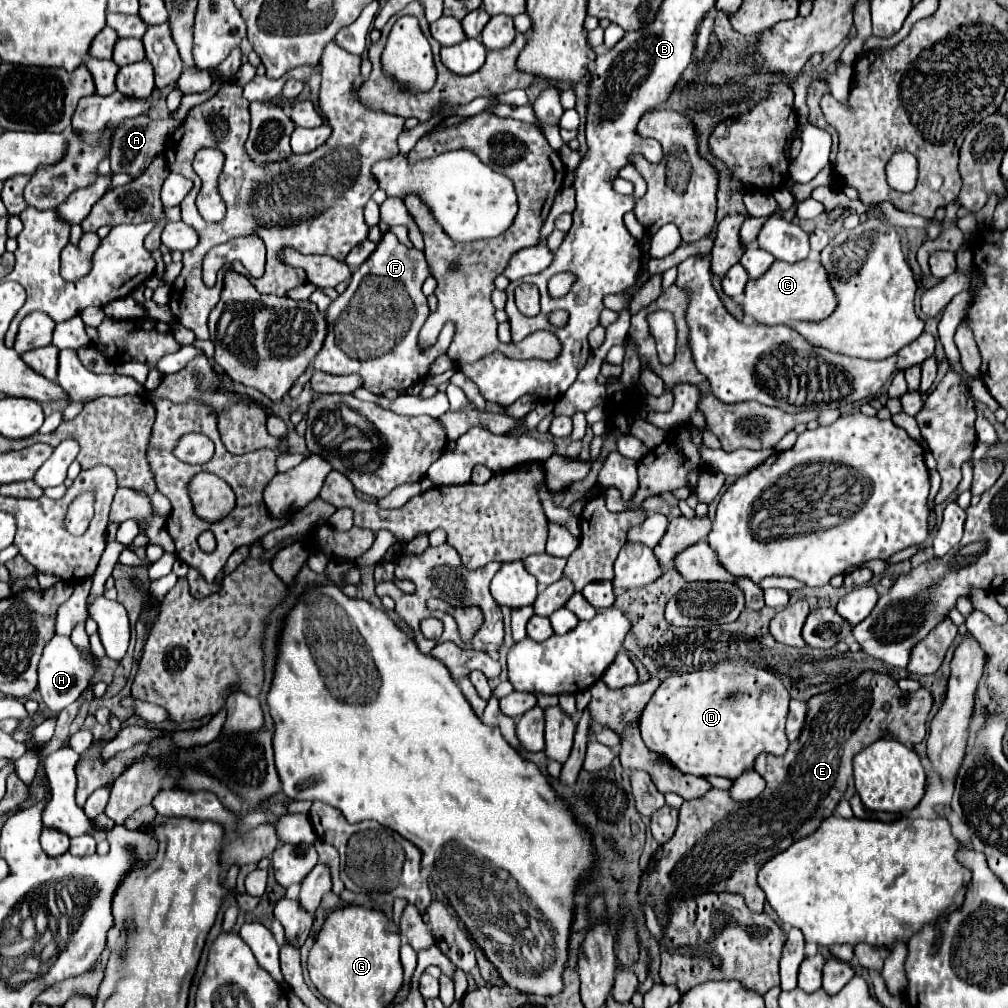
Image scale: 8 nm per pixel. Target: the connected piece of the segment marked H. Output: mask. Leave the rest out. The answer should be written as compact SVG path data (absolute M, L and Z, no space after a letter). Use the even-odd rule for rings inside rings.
M54 636L46 644L38 666L38 690L42 694L42 700L48 704L52 712L64 710L68 704L76 702L84 694L84 690L90 686L92 676L96 674L96 668L98 668L98 658L92 652L82 654L80 648L72 644L70 636Z

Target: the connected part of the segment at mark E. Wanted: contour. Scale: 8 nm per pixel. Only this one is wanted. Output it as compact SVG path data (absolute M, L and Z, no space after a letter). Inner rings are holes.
M872 672L862 674L854 684L810 698L806 726L788 752L784 756L760 754L756 758L754 770L766 780L766 788L758 798L738 802L726 790L712 788L702 798L684 800L674 838L654 854L658 860L654 872L642 876L642 904L650 892L660 924L668 922L668 898L672 894L734 892L744 896L748 908L762 912L766 896L756 882L762 864L798 838L812 834L834 812L852 776L854 756L876 742L884 730L890 730L900 742L922 742L932 704L928 688L904 694L894 680L890 682L888 674ZM794 818L796 824L792 824Z

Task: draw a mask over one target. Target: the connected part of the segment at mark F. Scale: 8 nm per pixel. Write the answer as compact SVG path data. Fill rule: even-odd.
M386 232L368 262L354 270L348 288L328 306L328 334L314 358L314 368L336 376L360 374L364 388L372 394L390 388L406 392L406 388L424 380L430 364L446 354L456 334L456 328L448 324L432 348L418 348L418 332L428 318L428 304L422 294L422 282L428 276L424 252L404 246L392 232ZM338 340L344 340L344 348Z

